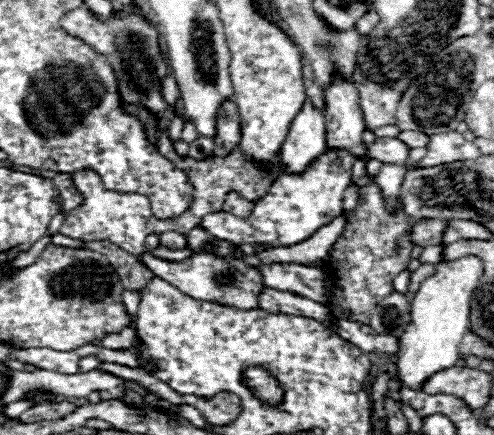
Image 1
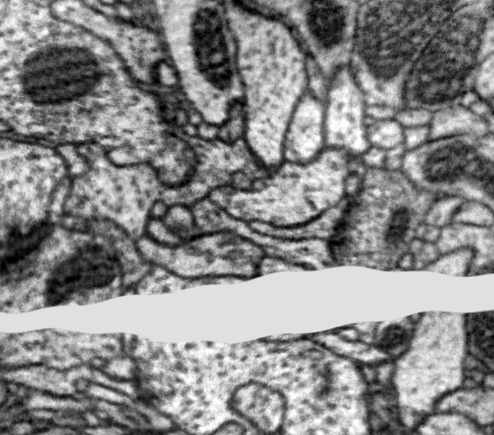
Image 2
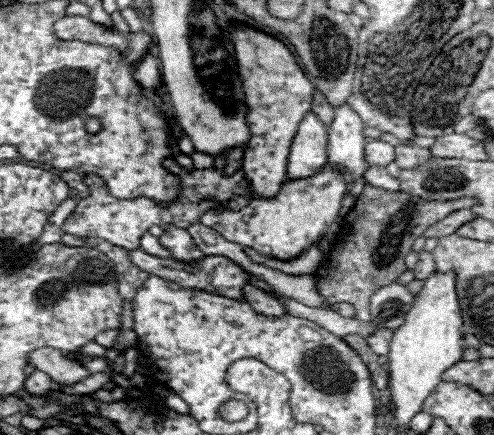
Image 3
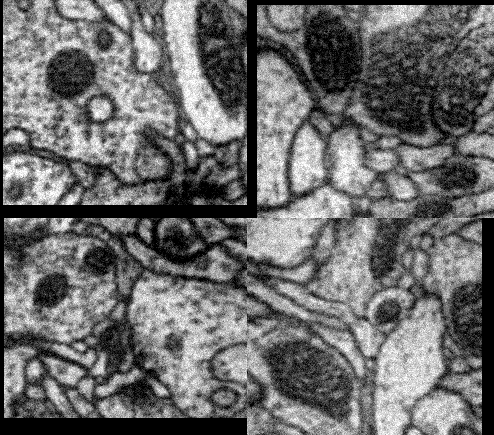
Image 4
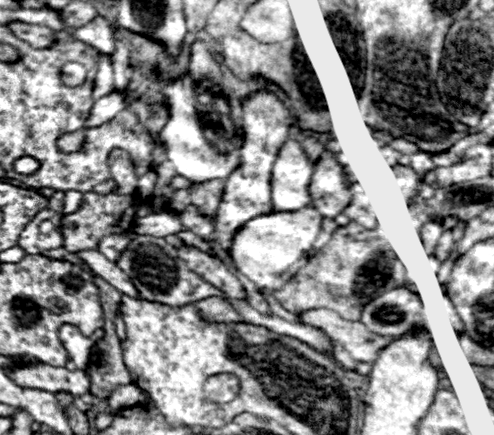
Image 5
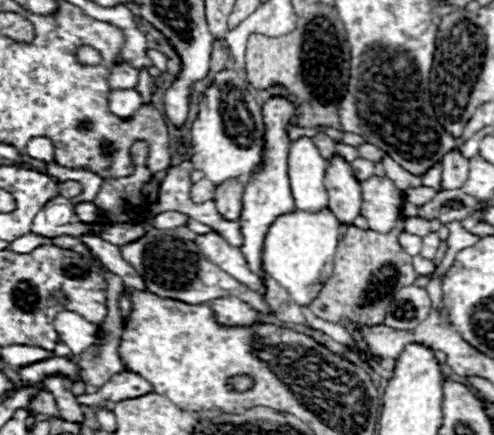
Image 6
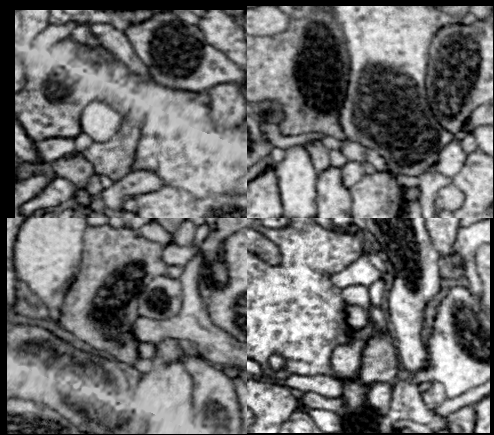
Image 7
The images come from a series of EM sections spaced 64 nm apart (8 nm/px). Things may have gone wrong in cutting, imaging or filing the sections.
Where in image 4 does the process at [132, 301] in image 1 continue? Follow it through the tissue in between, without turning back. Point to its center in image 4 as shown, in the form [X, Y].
[119, 314]

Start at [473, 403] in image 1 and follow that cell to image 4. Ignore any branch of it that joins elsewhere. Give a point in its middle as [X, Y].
[477, 388]

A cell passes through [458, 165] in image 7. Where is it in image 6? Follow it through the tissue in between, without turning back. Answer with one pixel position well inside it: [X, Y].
[455, 168]

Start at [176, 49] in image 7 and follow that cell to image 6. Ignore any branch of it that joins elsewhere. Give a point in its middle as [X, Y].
[173, 270]

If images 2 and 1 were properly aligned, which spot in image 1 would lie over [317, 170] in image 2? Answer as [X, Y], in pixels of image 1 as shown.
[316, 183]

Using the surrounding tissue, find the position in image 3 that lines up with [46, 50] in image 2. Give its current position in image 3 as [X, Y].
[53, 71]

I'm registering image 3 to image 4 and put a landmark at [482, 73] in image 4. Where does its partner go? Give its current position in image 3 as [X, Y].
[468, 71]

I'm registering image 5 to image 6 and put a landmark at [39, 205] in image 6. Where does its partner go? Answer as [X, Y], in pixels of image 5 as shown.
[27, 218]

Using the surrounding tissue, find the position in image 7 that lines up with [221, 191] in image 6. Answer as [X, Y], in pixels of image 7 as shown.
[454, 399]

